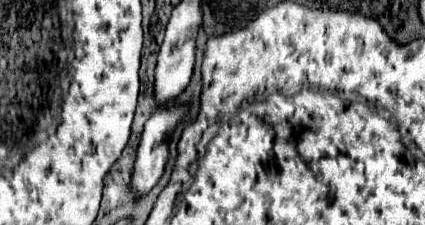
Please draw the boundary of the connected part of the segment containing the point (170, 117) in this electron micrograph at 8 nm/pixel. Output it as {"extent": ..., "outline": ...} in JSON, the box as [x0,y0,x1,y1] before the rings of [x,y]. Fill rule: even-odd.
{"extent":[128,104,184,198],"outline":[[[170,104],[168,108],[154,112],[146,122],[128,186],[128,192],[134,198],[144,198],[160,180],[168,160],[170,134],[174,132],[174,126],[184,112],[184,106]]]}

